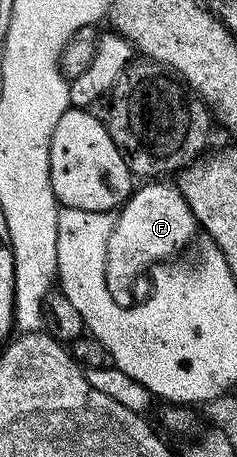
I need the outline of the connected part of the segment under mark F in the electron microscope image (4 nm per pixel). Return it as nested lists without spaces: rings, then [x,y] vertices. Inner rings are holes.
[[[148,181],[137,186],[124,206],[119,208],[116,224],[108,238],[106,249],[106,281],[113,293],[120,290],[147,263],[160,265],[171,260],[198,232],[196,217],[176,185],[165,181]]]

